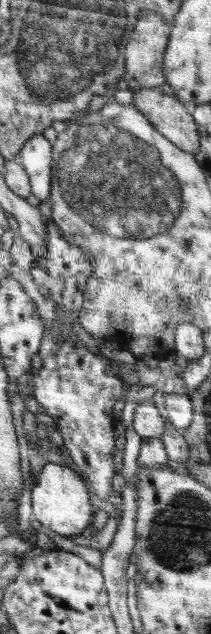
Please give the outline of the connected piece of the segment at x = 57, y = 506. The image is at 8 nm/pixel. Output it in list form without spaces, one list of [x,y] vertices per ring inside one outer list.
[[[48,462],[38,475],[38,484],[32,488],[32,520],[40,529],[50,528],[62,536],[87,534],[93,519],[90,495],[82,481],[68,465]]]

